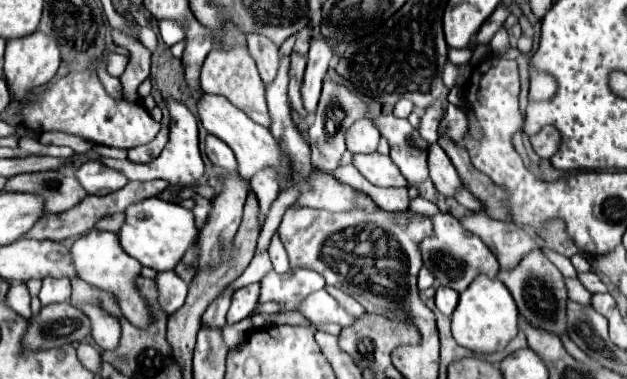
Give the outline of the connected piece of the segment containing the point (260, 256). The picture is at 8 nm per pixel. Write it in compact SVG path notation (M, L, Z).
M264 250L264 252L258 252L258 254L254 256L254 260L250 262L250 266L244 270L244 274L242 274L238 280L232 282L230 290L238 290L238 288L248 286L248 284L252 284L252 282L260 282L260 280L266 276L266 272L270 272L270 270L272 270L272 262L270 262L268 252L266 252L266 250Z

